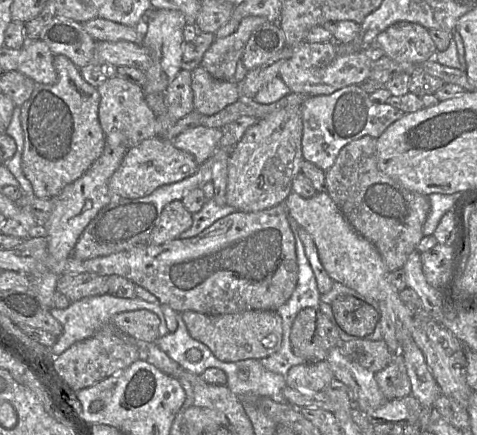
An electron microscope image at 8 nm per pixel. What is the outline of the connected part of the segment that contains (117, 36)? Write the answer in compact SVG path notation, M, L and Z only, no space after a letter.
M96 17L83 24L86 32L97 41L130 41L135 44L142 44L144 30L140 23L135 26L127 26L107 19Z

